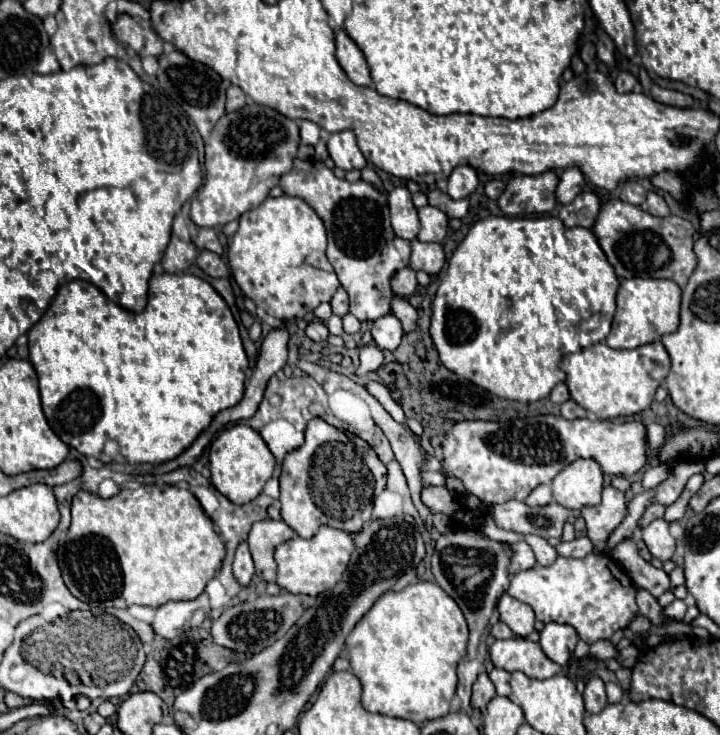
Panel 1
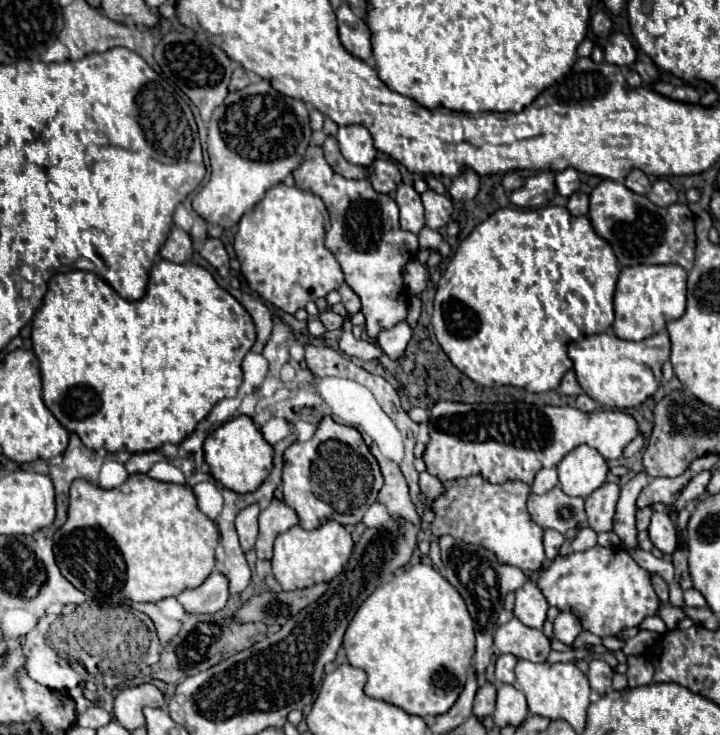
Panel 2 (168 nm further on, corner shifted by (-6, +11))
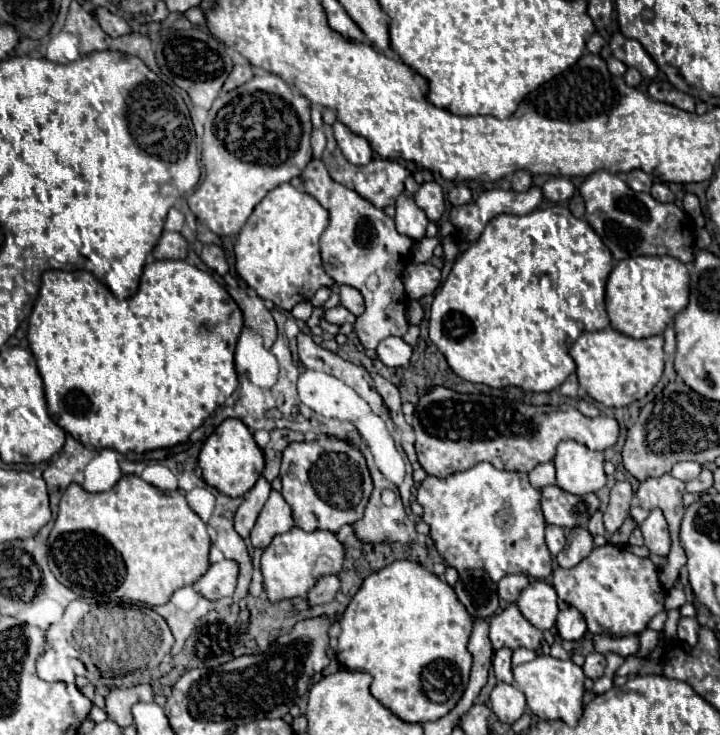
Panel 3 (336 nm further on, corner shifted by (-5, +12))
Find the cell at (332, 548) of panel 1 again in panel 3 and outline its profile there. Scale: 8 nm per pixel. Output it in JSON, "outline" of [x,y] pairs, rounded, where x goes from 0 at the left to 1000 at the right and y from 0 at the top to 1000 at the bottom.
{"outline":[[[407,716],[401,724],[382,729],[363,756],[363,778],[371,814],[379,819],[393,814],[424,814],[429,800],[446,784],[471,781],[476,773],[476,762],[479,762],[479,743],[463,724],[457,721],[424,724],[415,716]]]}

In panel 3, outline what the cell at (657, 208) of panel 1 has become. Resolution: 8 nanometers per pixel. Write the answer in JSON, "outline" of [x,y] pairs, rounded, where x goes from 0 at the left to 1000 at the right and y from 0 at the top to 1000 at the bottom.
{"outline":[[[910,248],[904,256],[904,267],[913,275],[935,275],[938,272],[938,264],[929,259],[929,253],[924,248]]]}

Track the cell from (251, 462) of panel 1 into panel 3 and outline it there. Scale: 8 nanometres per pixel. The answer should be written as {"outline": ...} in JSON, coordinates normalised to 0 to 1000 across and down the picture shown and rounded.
{"outline":[[[315,569],[285,599],[276,615],[276,637],[282,642],[282,653],[290,661],[326,678],[326,675],[340,675],[354,661],[354,656],[365,645],[368,620],[357,607],[357,601],[351,599],[349,585],[332,569]]]}

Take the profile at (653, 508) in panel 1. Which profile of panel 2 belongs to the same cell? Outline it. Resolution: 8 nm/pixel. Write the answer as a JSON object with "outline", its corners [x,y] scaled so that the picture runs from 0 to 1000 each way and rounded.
{"outline":[[[897,690],[897,693],[886,693],[886,698],[883,698],[883,720],[886,720],[886,722],[900,720],[900,714],[903,714],[903,703],[906,703],[906,693],[903,693],[903,690]]]}

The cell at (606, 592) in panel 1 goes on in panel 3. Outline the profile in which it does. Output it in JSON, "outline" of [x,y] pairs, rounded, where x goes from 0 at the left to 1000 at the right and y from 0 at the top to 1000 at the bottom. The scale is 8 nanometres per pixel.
{"outline":[[[851,740],[824,746],[815,759],[790,776],[774,773],[768,778],[768,800],[779,819],[799,824],[813,838],[815,854],[824,863],[846,863],[849,868],[893,860],[899,846],[921,833],[924,816],[913,770],[901,759],[888,759]]]}

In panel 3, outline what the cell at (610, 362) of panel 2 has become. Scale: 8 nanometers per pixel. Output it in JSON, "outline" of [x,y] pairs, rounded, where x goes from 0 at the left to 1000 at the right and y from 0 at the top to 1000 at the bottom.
{"outline":[[[851,446],[810,452],[804,463],[790,476],[793,487],[801,495],[804,525],[832,550],[863,555],[874,552],[882,544],[899,539],[921,509],[921,457],[901,460],[874,460]]]}

